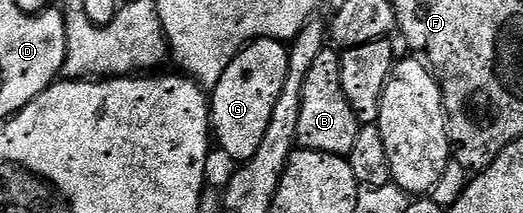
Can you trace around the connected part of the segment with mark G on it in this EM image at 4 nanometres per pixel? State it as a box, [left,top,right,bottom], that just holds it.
[211,40,289,162]

